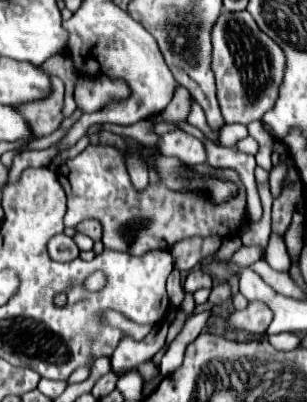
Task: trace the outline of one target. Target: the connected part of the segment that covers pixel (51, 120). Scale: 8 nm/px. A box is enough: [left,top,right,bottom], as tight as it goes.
[20,76,65,137]

